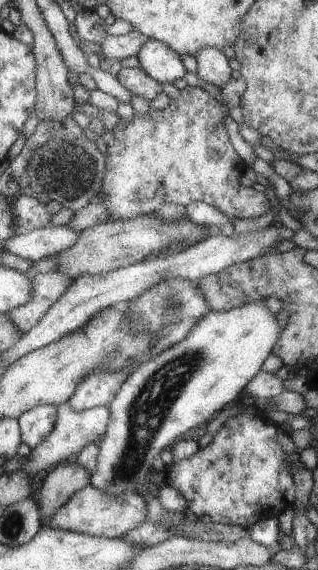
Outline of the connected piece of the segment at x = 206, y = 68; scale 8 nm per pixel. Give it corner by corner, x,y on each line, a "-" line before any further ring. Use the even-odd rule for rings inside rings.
201,47
194,54
197,63
198,78
220,87
231,74
228,59
222,51
213,47

